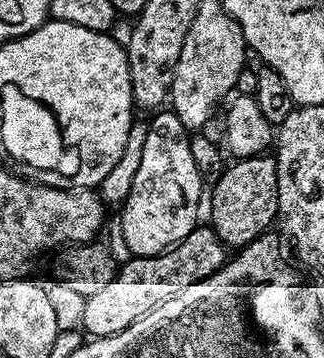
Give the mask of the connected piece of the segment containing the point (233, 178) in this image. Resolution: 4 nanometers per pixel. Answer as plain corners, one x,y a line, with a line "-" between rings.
265,153
229,162
211,184
212,220
210,226
225,248
239,249
265,234
278,219
278,169
276,160

